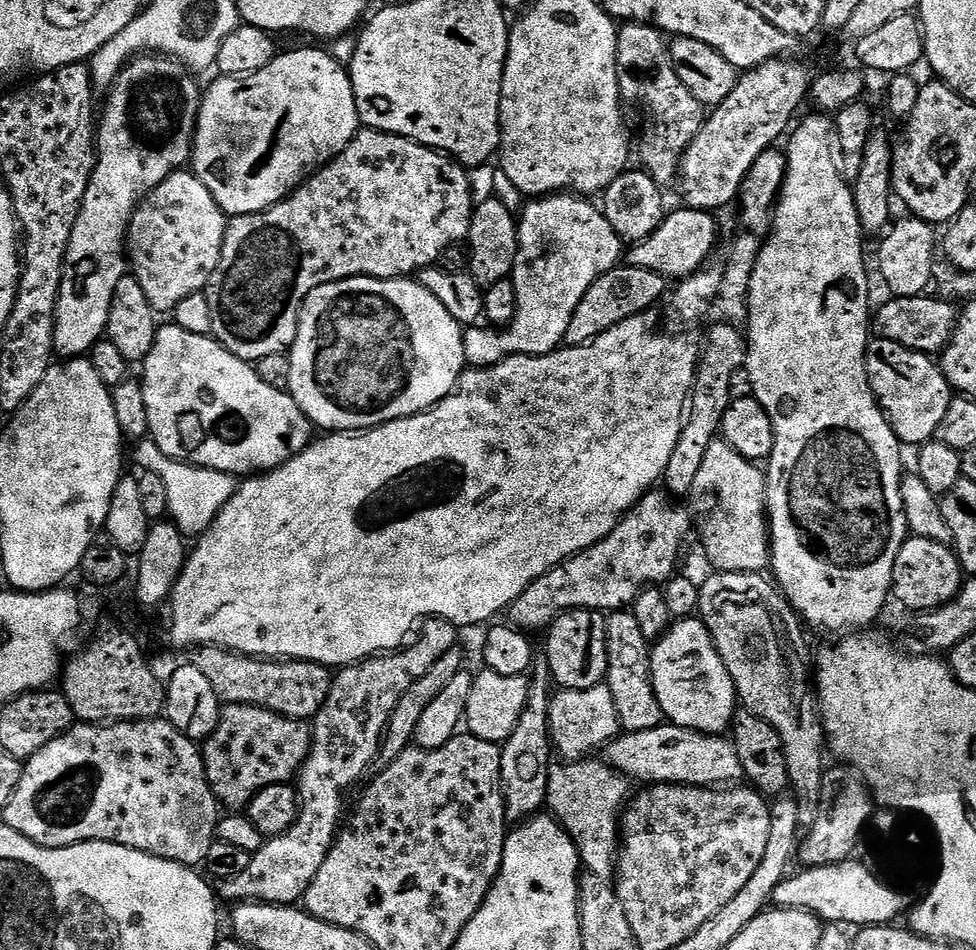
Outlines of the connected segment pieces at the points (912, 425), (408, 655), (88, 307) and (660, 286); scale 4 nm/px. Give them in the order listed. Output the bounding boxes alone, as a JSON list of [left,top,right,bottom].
[[866,338,954,446],[218,619,458,906],[54,54,202,357],[564,263,669,348]]

